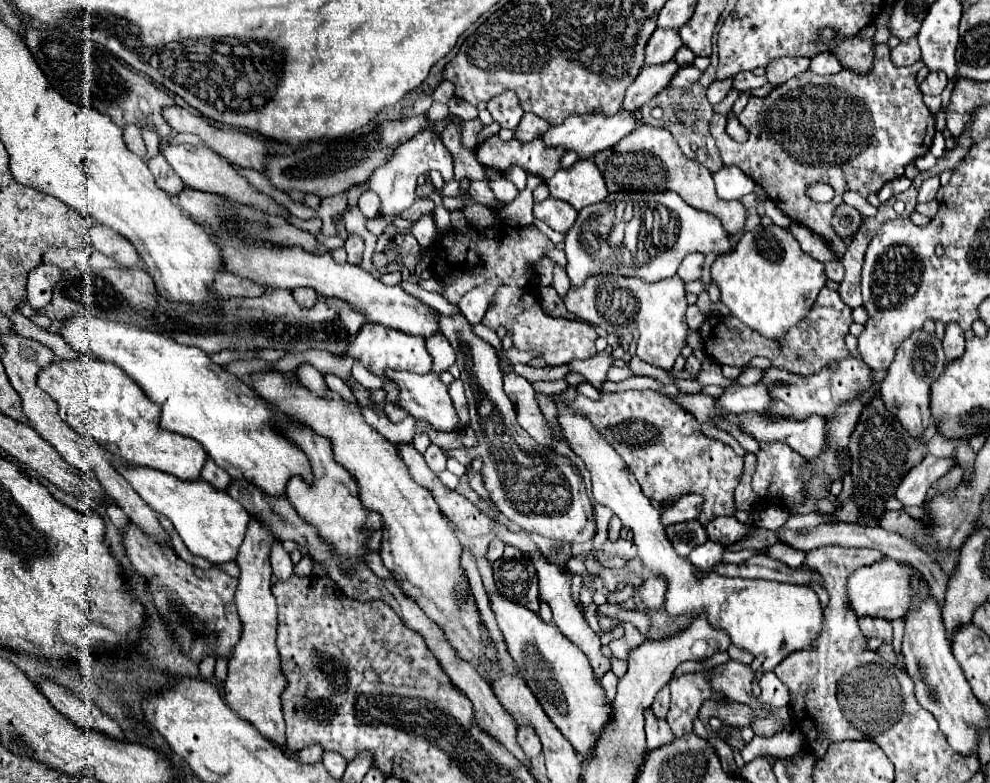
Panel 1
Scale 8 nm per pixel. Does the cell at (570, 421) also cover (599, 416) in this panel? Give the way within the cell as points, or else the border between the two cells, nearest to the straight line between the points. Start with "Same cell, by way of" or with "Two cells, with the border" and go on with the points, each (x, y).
Two cells, with the border (566, 440), (563, 428), (558, 420), (559, 409), (564, 405), (570, 406), (571, 409), (585, 415), (595, 426), (599, 435), (608, 443)

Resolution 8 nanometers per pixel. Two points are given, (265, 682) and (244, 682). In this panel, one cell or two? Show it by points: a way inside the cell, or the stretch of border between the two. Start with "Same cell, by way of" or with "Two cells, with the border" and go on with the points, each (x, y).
Same cell, by way of (254, 688)

